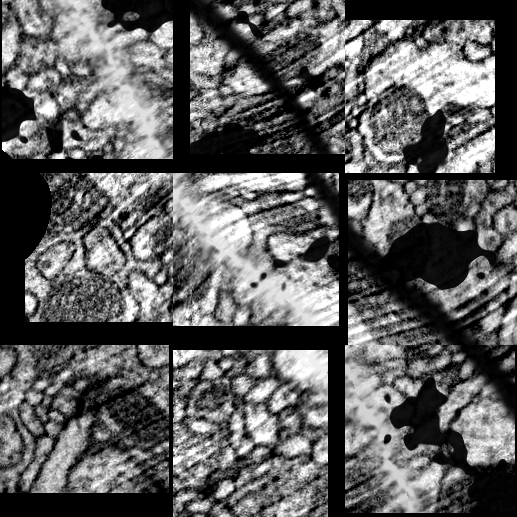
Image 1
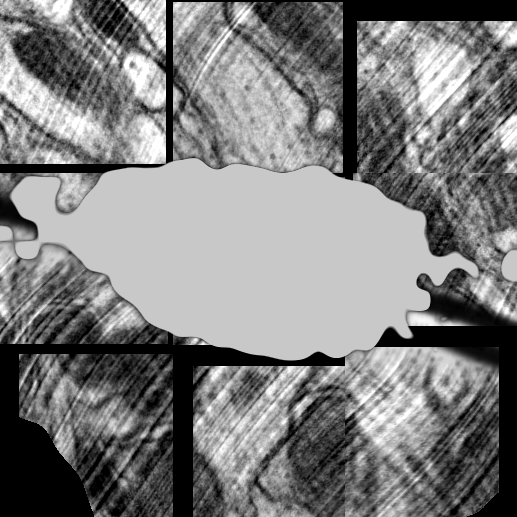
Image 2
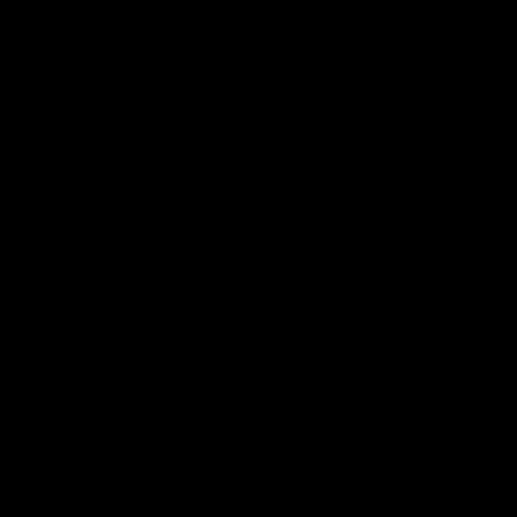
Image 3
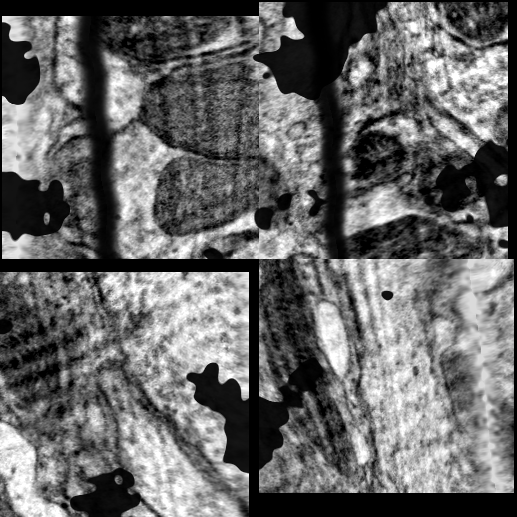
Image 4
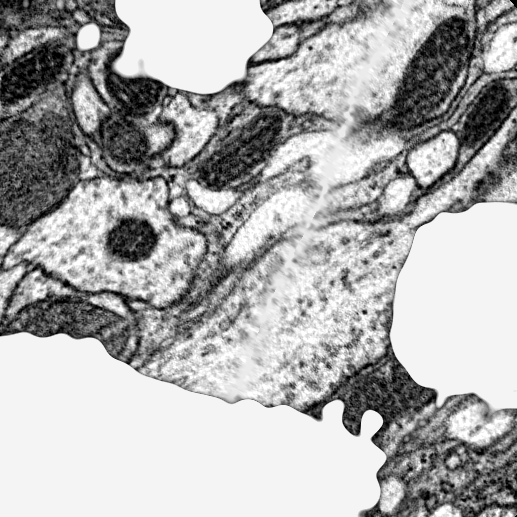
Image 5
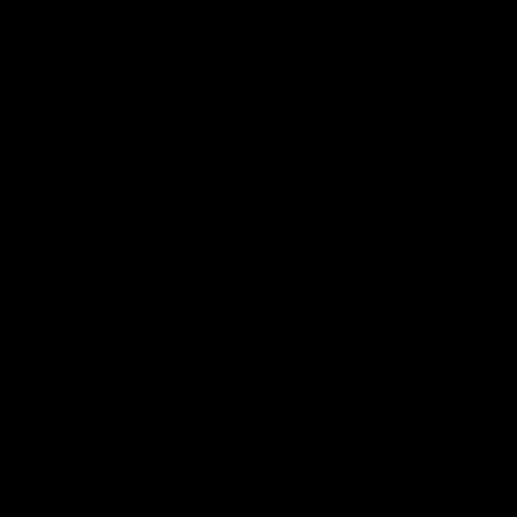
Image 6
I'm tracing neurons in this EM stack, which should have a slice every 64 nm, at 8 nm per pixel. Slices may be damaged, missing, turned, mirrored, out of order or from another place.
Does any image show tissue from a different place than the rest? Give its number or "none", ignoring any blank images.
1

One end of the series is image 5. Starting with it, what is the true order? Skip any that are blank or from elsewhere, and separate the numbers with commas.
5, 2, 4

